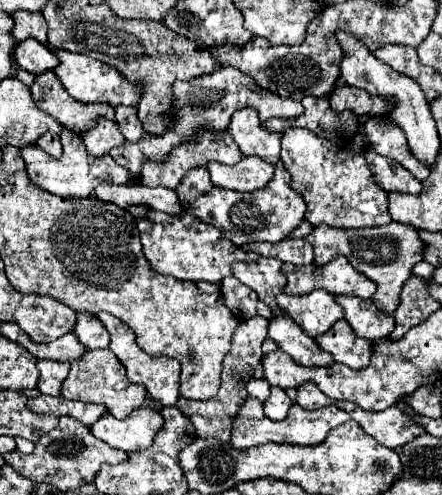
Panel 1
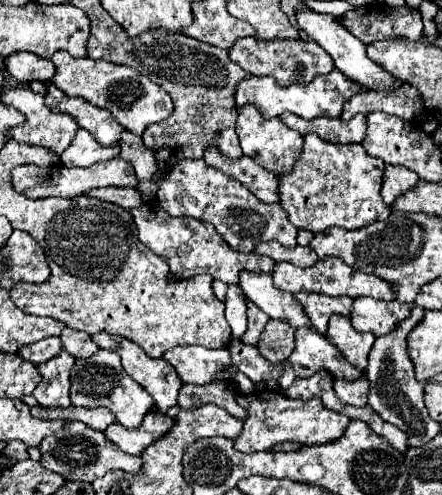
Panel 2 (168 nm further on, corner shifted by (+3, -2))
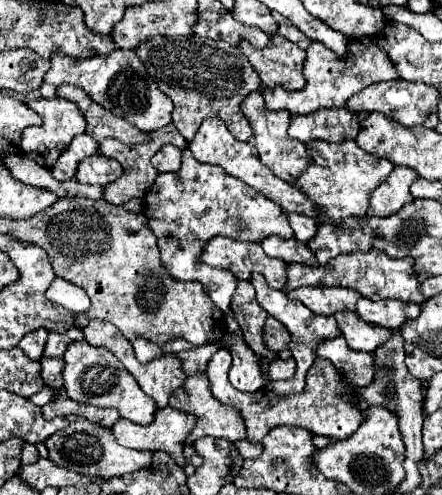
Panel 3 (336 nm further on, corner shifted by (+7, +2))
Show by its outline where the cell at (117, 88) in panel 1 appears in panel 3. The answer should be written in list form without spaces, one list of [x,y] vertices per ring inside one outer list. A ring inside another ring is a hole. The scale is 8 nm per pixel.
[[[116,49],[110,55],[96,55],[90,59],[72,59],[68,55],[52,53],[50,61],[52,67],[44,75],[46,83],[52,83],[56,87],[70,83],[84,89],[104,109],[112,111],[116,117],[130,121],[134,127],[140,127],[140,131],[156,131],[170,123],[170,113],[174,105],[168,95],[164,95],[156,87],[154,79],[148,75],[134,51]]]

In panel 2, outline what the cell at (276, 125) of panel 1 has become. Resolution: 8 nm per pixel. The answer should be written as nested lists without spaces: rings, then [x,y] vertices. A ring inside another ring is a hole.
[[[284,113],[280,117],[290,129],[298,131],[300,135],[316,133],[320,139],[328,143],[360,143],[366,135],[366,115],[356,115],[350,121],[318,117],[318,119],[300,119],[292,113]]]

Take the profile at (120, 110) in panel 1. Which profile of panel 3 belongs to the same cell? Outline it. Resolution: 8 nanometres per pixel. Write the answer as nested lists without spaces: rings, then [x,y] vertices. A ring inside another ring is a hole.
[[[170,123],[168,127],[162,127],[160,131],[154,131],[154,133],[152,133],[152,139],[148,139],[148,143],[136,143],[136,147],[122,145],[122,143],[116,141],[116,139],[106,139],[106,141],[102,141],[98,153],[106,155],[106,157],[112,157],[112,159],[118,159],[120,165],[122,165],[122,169],[124,169],[124,175],[122,175],[118,181],[114,181],[114,183],[110,183],[110,185],[104,187],[104,199],[110,201],[110,203],[114,203],[114,205],[124,205],[126,201],[130,201],[130,199],[134,199],[134,197],[136,197],[136,199],[144,199],[146,193],[152,189],[152,181],[154,181],[156,175],[158,175],[158,171],[154,169],[154,165],[150,163],[150,159],[152,159],[152,155],[154,155],[162,145],[166,145],[166,143],[178,145],[180,149],[184,149],[184,147],[188,145],[188,141],[176,131],[176,127],[174,127],[172,123]]]

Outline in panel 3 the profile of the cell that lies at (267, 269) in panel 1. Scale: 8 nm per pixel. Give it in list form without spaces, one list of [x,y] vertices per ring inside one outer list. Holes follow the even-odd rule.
[[[254,275],[254,277],[250,279],[250,283],[252,283],[254,289],[256,289],[256,299],[258,299],[260,307],[262,307],[266,313],[270,313],[272,317],[276,317],[278,321],[282,321],[282,323],[286,325],[286,329],[292,333],[292,341],[290,341],[290,347],[288,347],[288,349],[292,351],[292,357],[294,357],[294,361],[296,361],[296,365],[298,365],[298,371],[296,371],[296,377],[294,377],[294,379],[273,381],[268,385],[268,389],[276,391],[276,395],[300,393],[300,391],[304,389],[304,379],[306,379],[307,371],[310,369],[310,365],[314,363],[314,359],[316,359],[316,345],[318,345],[320,341],[324,341],[324,339],[332,339],[332,337],[338,337],[338,335],[340,335],[338,325],[336,325],[336,319],[334,319],[334,317],[314,315],[304,303],[292,301],[292,299],[288,299],[286,293],[268,287],[268,283],[266,283],[266,279],[264,279],[262,275]]]

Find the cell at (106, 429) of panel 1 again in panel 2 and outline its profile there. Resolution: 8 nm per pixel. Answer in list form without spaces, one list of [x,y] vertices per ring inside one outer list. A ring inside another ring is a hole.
[[[152,411],[144,417],[142,425],[136,429],[126,429],[120,423],[114,423],[104,431],[104,435],[116,443],[124,453],[128,455],[140,455],[148,445],[164,437],[172,427],[176,425],[176,419],[162,415],[158,411]]]

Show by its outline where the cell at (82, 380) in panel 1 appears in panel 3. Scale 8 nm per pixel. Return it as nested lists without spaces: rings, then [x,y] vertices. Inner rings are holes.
[[[72,341],[68,345],[64,353],[64,389],[70,399],[94,407],[112,407],[132,423],[148,425],[154,419],[156,401],[140,389],[126,367],[104,347],[92,347],[86,341]]]

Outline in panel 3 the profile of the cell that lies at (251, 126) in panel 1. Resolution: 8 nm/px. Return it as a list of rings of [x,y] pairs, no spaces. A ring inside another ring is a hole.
[[[254,91],[252,95],[248,95],[248,97],[244,99],[244,103],[242,103],[240,109],[242,109],[244,117],[248,119],[252,131],[254,131],[252,143],[254,143],[254,147],[256,147],[258,153],[260,153],[260,161],[262,161],[266,167],[270,167],[270,171],[272,171],[276,177],[284,179],[286,183],[292,183],[292,181],[296,179],[296,175],[300,175],[300,173],[308,167],[308,151],[306,151],[304,143],[292,139],[292,137],[286,133],[286,129],[288,129],[288,125],[290,125],[290,113],[288,113],[288,111],[268,111],[268,109],[264,107],[264,99],[262,99],[262,95],[260,95],[258,91]]]

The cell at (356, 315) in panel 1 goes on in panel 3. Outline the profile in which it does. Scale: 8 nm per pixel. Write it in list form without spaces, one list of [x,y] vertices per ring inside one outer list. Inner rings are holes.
[[[360,297],[356,303],[356,313],[366,323],[398,329],[406,319],[414,319],[420,315],[420,305],[408,301],[372,301]]]

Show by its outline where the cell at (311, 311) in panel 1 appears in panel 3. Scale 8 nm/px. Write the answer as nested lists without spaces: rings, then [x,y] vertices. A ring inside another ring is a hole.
[[[300,287],[290,291],[288,297],[302,301],[316,315],[334,315],[344,309],[356,311],[356,301],[360,295],[344,287]]]

